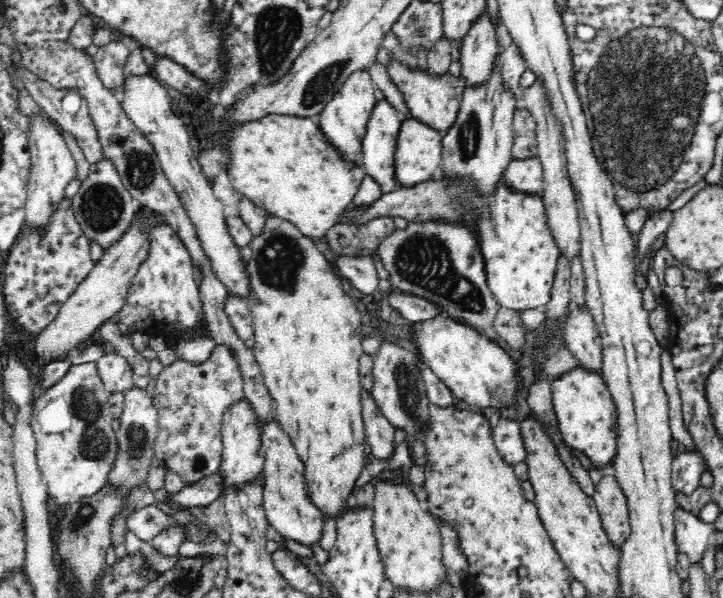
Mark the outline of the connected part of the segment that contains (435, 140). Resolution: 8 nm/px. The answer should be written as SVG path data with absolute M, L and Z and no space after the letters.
M413 118L401 119L401 122L395 150L396 179L400 186L418 184L430 177L440 177L443 174L442 140L445 132Z

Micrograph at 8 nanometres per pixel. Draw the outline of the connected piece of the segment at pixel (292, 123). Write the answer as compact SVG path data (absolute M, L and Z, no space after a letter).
M271 115L262 121L245 125L230 136L232 162L228 166L228 178L232 186L252 199L261 212L272 213L292 221L304 235L320 239L344 218L354 200L366 171L362 165L348 161L342 151L334 147L322 131L317 119L287 115Z

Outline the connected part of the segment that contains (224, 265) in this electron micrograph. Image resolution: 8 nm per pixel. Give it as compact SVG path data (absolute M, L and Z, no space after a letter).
M130 73L123 78L124 92L120 96L121 105L130 121L142 131L152 143L168 181L174 185L176 193L181 198L184 210L190 215L194 227L198 229L202 247L212 261L212 267L218 279L226 285L228 292L238 293L247 298L249 282L245 265L239 260L239 248L228 234L223 204L214 197L212 184L209 184L201 174L197 159L190 147L188 130L184 122L172 111L175 100L173 91L158 80L153 73L136 75Z

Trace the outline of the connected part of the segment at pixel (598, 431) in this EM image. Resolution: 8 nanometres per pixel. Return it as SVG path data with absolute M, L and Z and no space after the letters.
M586 367L573 368L553 380L551 392L564 441L584 453L596 469L611 464L617 452L618 411L601 374Z

